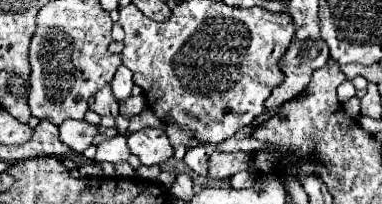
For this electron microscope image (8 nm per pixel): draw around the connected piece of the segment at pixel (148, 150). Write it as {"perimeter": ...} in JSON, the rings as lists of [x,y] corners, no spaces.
{"perimeter":[[[146,127],[128,137],[130,151],[140,159],[142,165],[162,165],[174,153],[170,139],[164,129]]]}

